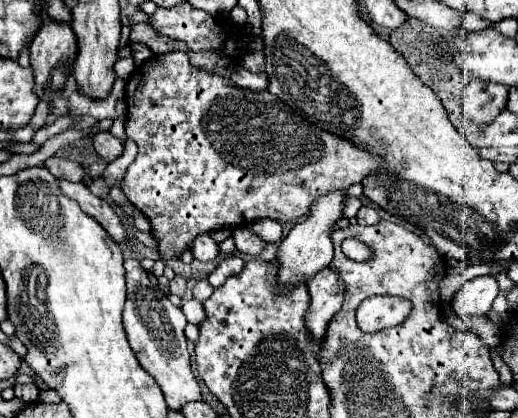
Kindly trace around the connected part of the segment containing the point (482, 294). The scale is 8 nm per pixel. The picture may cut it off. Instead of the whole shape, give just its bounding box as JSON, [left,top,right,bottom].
[453,276,499,316]

